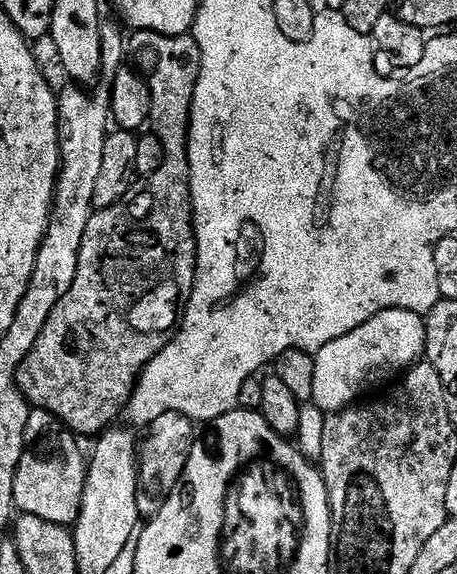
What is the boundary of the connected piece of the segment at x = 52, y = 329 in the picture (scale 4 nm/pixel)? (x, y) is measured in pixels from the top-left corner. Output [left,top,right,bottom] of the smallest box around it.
[19,31,201,437]

